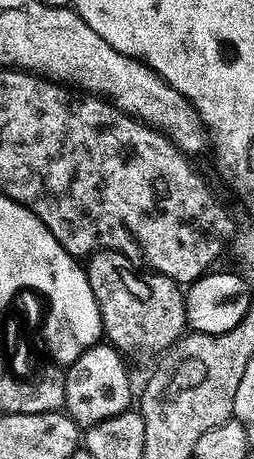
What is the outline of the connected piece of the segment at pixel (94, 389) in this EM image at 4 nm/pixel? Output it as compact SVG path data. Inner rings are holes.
M98 342L87 351L79 354L73 364L64 369L65 406L64 411L82 429L89 428L103 418L115 418L115 414L130 411L135 400L135 388L129 381L129 372L125 369L126 357L122 356L112 344Z

